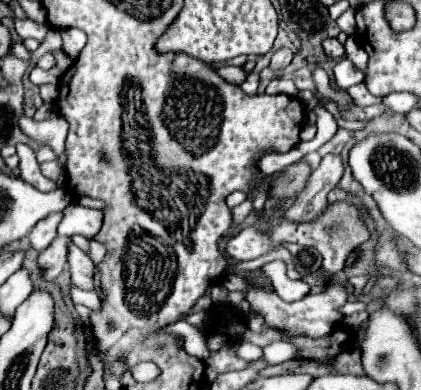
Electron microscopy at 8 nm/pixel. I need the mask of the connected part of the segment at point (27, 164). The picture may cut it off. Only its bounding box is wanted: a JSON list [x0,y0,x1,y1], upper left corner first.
[16,143,58,191]

